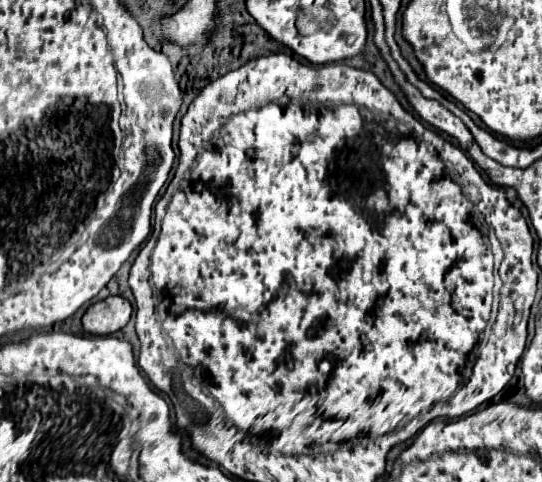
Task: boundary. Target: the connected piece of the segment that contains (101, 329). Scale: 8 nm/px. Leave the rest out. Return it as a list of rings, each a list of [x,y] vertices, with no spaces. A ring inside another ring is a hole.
[[[109,296],[87,308],[83,314],[83,330],[95,336],[111,336],[119,332],[131,318],[131,304],[121,296]]]

